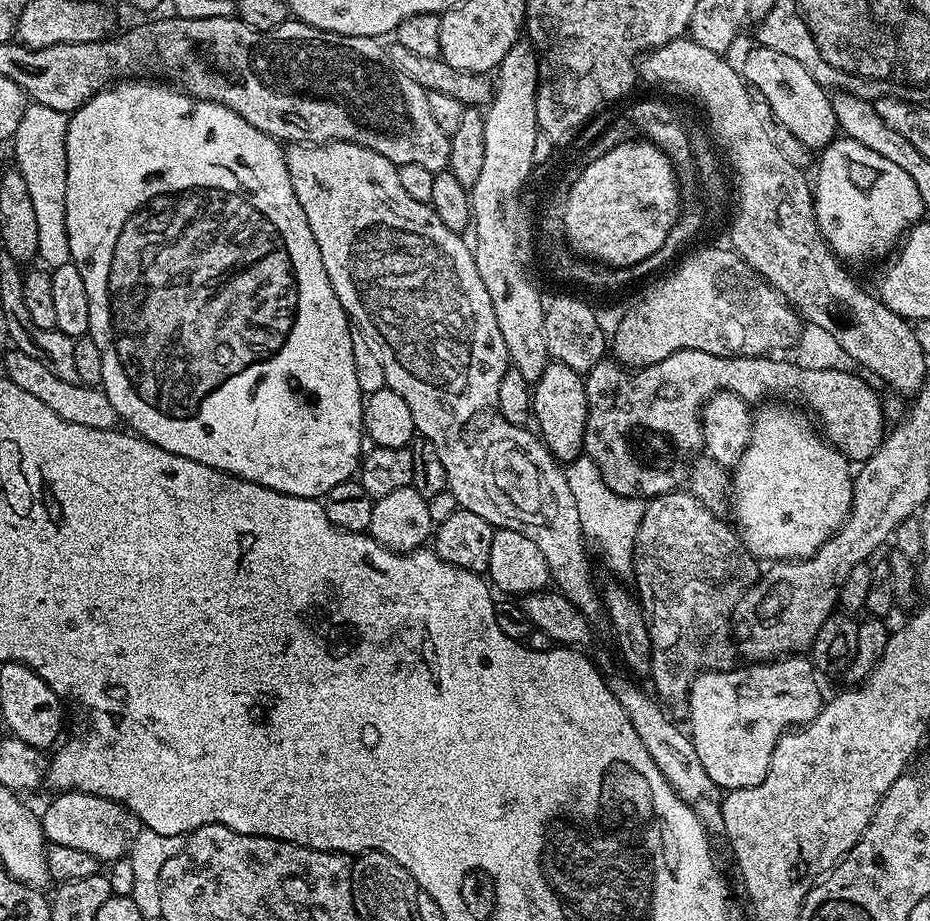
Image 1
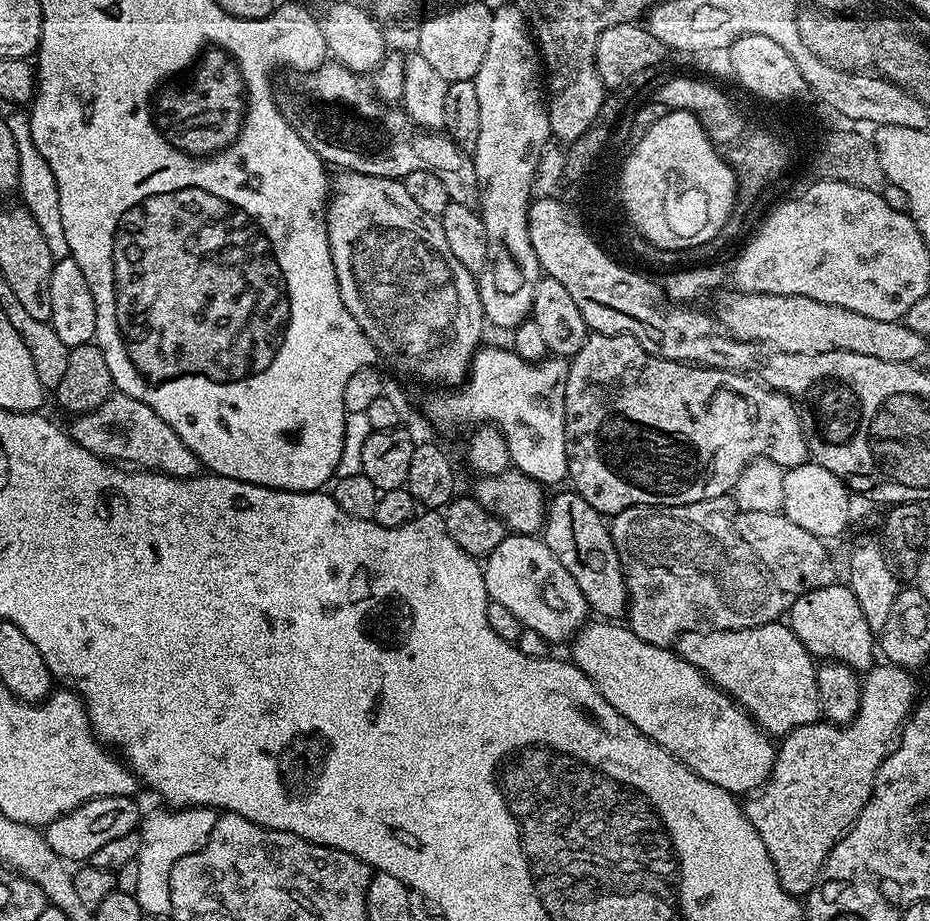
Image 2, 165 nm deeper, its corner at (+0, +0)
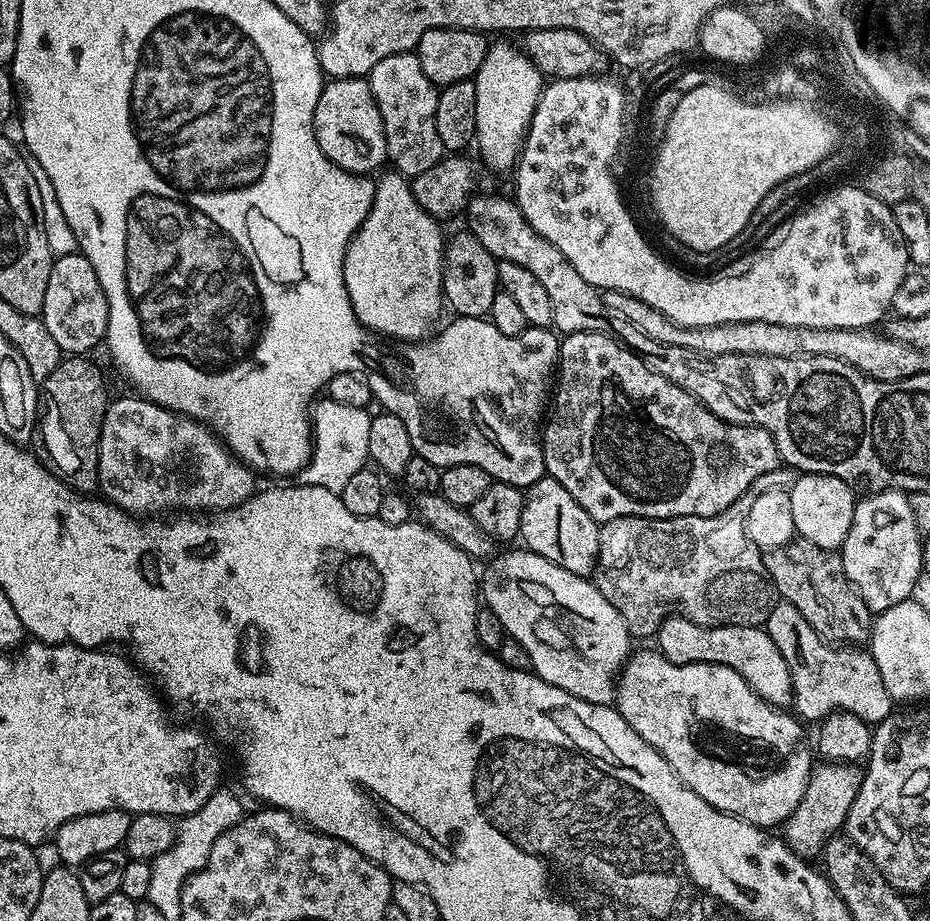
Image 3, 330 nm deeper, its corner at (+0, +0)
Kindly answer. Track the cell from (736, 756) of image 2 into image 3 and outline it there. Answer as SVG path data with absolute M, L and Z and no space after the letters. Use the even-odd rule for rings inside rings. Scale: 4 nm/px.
M658 650L651 651L633 651L632 655L628 657L627 664L624 665L623 672L620 673L616 685L614 707L620 711L622 718L626 718L629 726L646 742L650 742L650 746L654 746L654 750L658 750L658 754L662 754L662 758L666 758L666 762L670 762L670 766L676 771L678 778L682 778L686 787L694 790L694 794L698 794L698 798L706 798L706 802L710 802L710 806L714 806L719 812L729 812L739 820L756 824L765 830L772 830L775 824L783 825L790 818L790 814L794 814L798 802L802 802L802 794L806 794L808 779L814 767L814 759L812 760L814 748L813 745L812 748L808 745L808 736L804 733L805 725L791 711L776 708L773 704L767 704L766 701L760 699L760 695L747 684L742 678L742 674L730 670L725 664L711 662L675 664L667 660Z

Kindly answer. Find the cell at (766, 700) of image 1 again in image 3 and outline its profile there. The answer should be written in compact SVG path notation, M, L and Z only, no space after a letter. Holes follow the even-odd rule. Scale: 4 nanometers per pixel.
M668 616L660 623L654 643L658 651L670 662L725 664L730 670L742 674L742 678L767 704L783 709L787 709L792 704L790 666L786 666L786 658L782 658L782 650L774 646L774 638L770 638L770 634L763 627L714 626L707 628L685 616Z

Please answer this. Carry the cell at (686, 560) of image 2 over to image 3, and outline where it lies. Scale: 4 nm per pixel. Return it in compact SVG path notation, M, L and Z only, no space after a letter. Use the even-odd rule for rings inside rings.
M784 466L777 468L775 472L770 474L762 474L762 478L758 478L753 482L729 508L713 516L675 516L665 520L655 520L645 516L623 516L601 524L600 549L598 550L594 573L596 589L606 598L606 602L610 602L610 606L614 606L614 610L618 610L618 614L622 614L628 631L636 638L640 638L640 636L655 637L656 632L660 629L660 623L668 616L685 616L707 628L713 628L714 626L750 626L751 628L759 628L767 625L770 610L774 610L774 606L778 602L778 593L770 574L766 570L764 557L760 549L754 546L754 542L750 542L750 538L746 534L746 514L750 514L750 506L753 505L754 498L758 498L758 494L766 494L766 490L784 488L791 485L793 479L793 473Z

